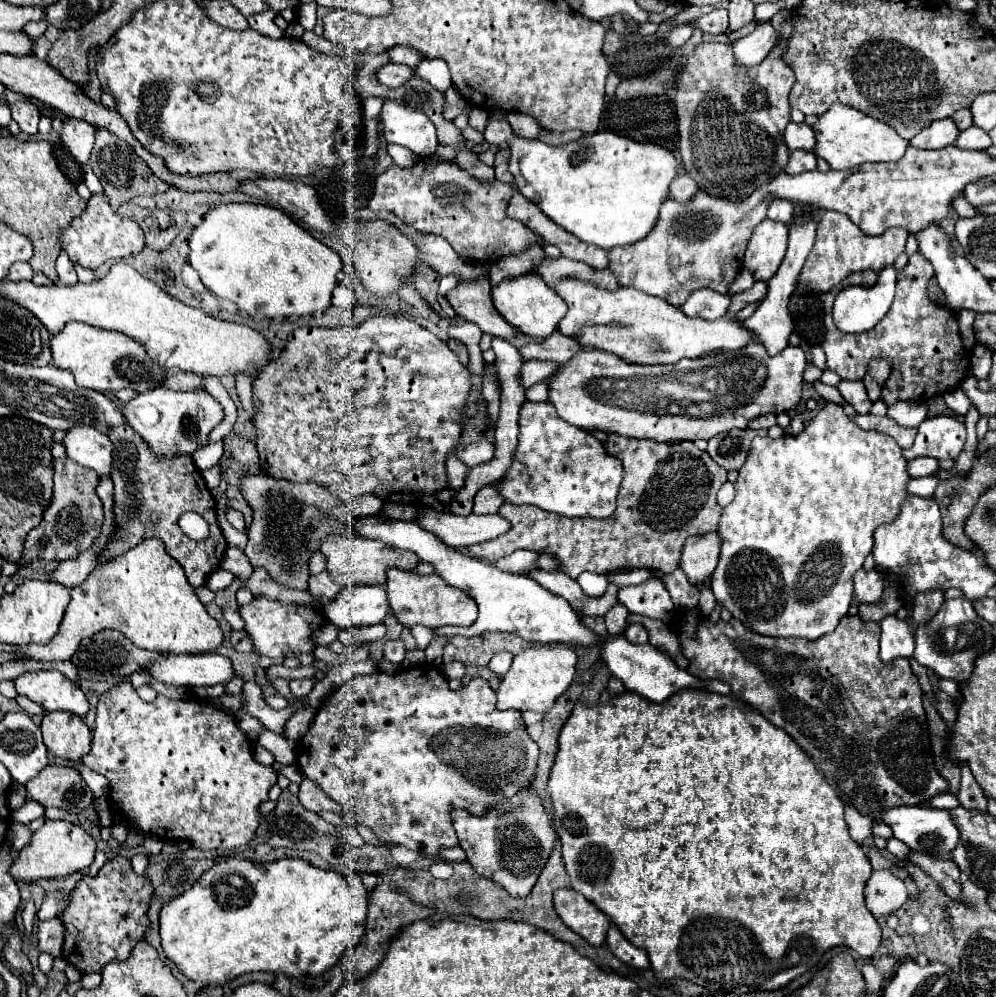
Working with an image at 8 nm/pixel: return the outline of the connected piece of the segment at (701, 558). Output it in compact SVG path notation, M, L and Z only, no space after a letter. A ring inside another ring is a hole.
M704 534L688 538L682 548L678 568L688 576L688 582L698 586L706 582L718 564L718 534Z

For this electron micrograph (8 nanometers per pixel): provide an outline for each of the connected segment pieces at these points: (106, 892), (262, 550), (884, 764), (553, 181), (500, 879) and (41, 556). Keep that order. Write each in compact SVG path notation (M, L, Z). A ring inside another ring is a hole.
M114 856L108 860L96 876L82 872L82 880L68 894L64 910L56 916L66 930L62 946L64 960L76 966L82 974L102 972L112 960L126 962L132 948L150 930L150 918L146 912L152 896L152 882L146 876L138 876L132 870L130 860L124 856Z
M242 476L242 496L254 510L254 520L248 530L248 544L244 548L250 564L254 568L268 570L276 582L298 590L306 590L310 578L310 548L306 546L306 528L312 526L314 506L332 512L344 524L350 522L350 518L360 518L362 514L378 514L384 506L384 500L372 494L360 496L354 502L344 502L330 494L330 490L326 490L322 484L292 484L272 476Z
M844 616L834 632L818 640L766 638L744 628L734 618L718 624L702 618L696 636L680 636L682 652L690 660L690 674L726 682L734 696L760 710L774 726L786 730L814 760L824 778L840 790L844 804L874 822L882 822L880 814L884 808L916 806L948 792L948 782L934 764L918 676L912 672L908 658L898 658L890 666L882 666L878 642L880 624L864 622L860 616Z
M512 128L508 132L504 130L502 138L504 142L508 142L512 152L510 172L516 178L516 188L520 190L520 194L534 202L548 218L552 218L566 232L574 234L586 244L594 244L604 250L634 244L654 230L660 206L670 196L670 184L678 178L682 170L676 150L654 142L634 142L626 136L616 136L614 132L586 134L562 146L548 146L540 140L520 138L512 132Z
M520 792L484 816L472 816L466 810L452 810L452 822L460 848L466 852L468 862L480 876L498 882L510 896L522 898L530 894L556 838L550 828L550 816L534 792Z
M68 456L53 459L54 468L54 496L52 502L42 518L42 524L36 526L26 540L24 556L18 562L18 566L32 564L34 560L70 560L76 558L82 550L88 550L94 544L94 538L100 534L102 526L102 502L96 496L98 486L98 474L79 464L76 464Z

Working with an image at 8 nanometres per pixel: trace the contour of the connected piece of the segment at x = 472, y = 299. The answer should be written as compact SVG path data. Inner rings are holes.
M478 278L478 286L458 286L448 292L446 298L458 316L474 322L484 334L492 334L504 340L512 340L520 334L494 308L492 286L488 278Z

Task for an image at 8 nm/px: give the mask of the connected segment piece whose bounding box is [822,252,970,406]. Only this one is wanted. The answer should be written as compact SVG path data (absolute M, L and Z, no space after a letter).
M912 254L906 270L898 276L896 302L872 330L862 334L846 334L836 328L832 320L832 302L842 286L830 290L824 300L824 326L826 336L822 348L826 352L828 370L844 380L862 380L866 364L874 358L890 358L892 372L882 387L881 399L890 406L900 400L920 402L954 388L968 370L968 352L962 348L956 314L944 306L928 300L928 278L934 274L932 264L922 254Z

